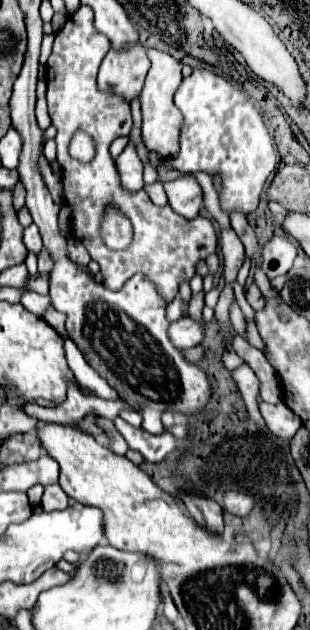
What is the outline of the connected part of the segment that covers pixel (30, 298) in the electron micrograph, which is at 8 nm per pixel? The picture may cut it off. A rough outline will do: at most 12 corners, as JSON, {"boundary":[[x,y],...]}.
{"boundary":[[26,291],[20,301],[30,313],[44,319],[52,307],[48,295]]}

